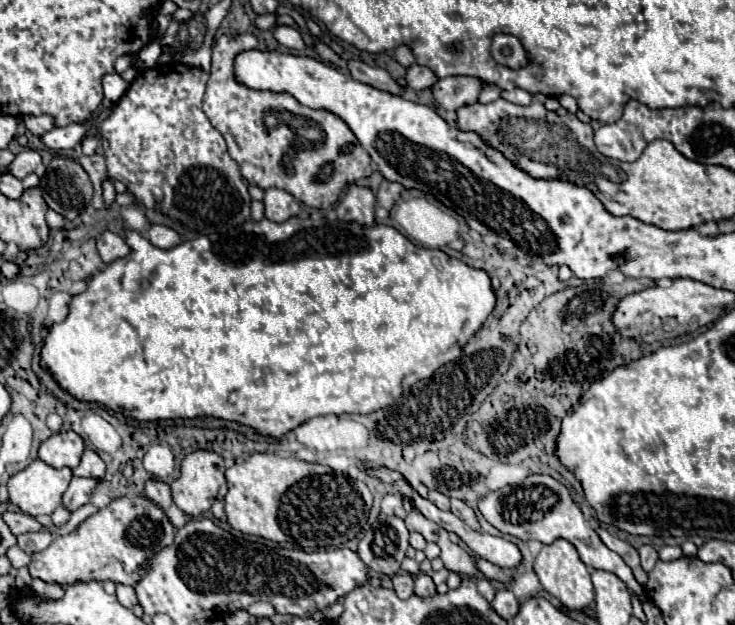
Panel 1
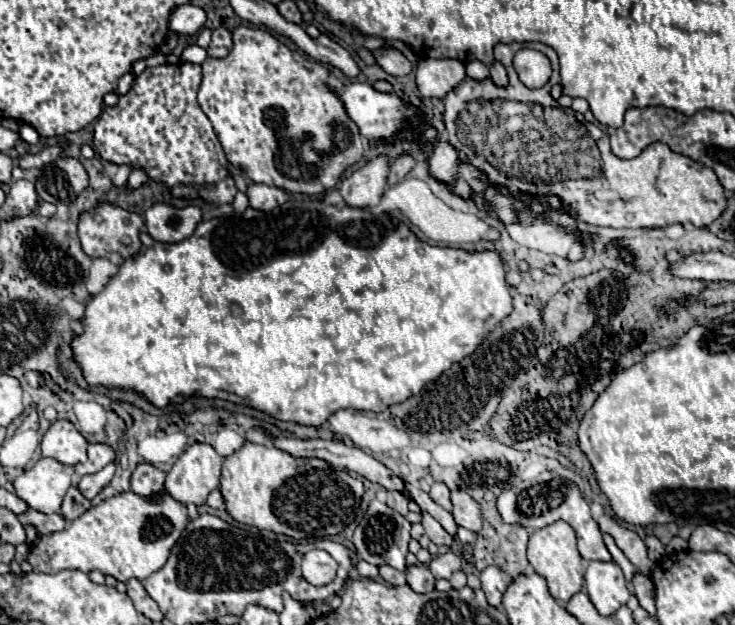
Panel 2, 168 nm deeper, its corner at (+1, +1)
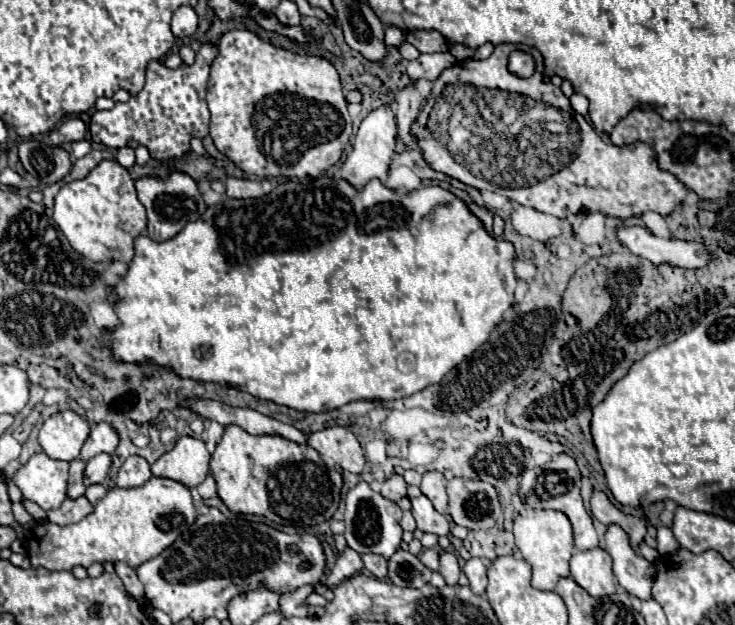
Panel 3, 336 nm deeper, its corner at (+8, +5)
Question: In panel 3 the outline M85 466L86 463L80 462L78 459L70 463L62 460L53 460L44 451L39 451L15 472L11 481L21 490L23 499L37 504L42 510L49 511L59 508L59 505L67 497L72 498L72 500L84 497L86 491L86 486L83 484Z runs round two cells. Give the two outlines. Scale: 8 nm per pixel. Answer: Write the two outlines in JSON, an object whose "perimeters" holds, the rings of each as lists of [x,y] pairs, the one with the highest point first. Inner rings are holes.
{"perimeters":[[[[39,451],[15,472],[11,481],[21,490],[23,499],[49,511],[59,508],[68,497],[69,470],[69,462],[53,460],[44,451]]],[[[78,459],[70,462],[68,473],[67,494],[72,500],[84,497],[86,486],[83,484],[83,476],[86,463]]]]}

